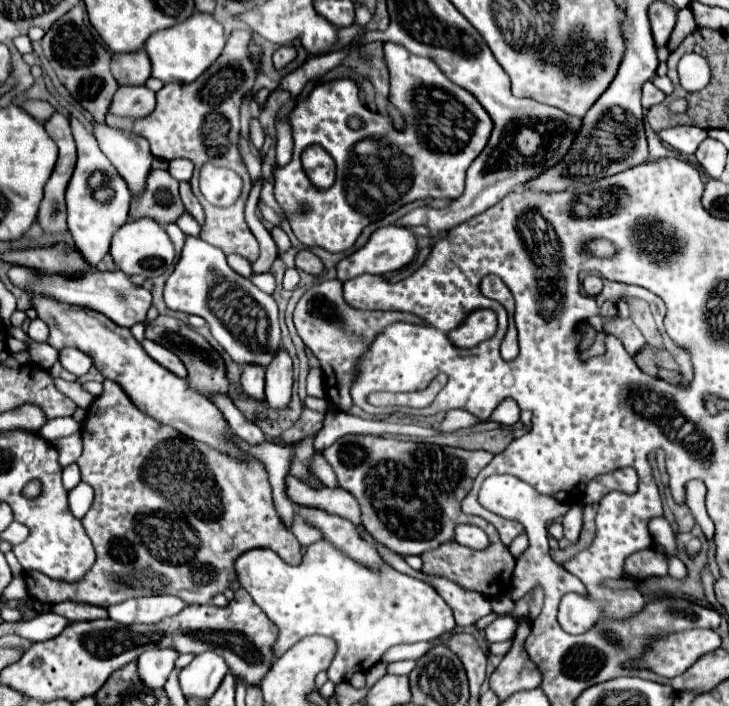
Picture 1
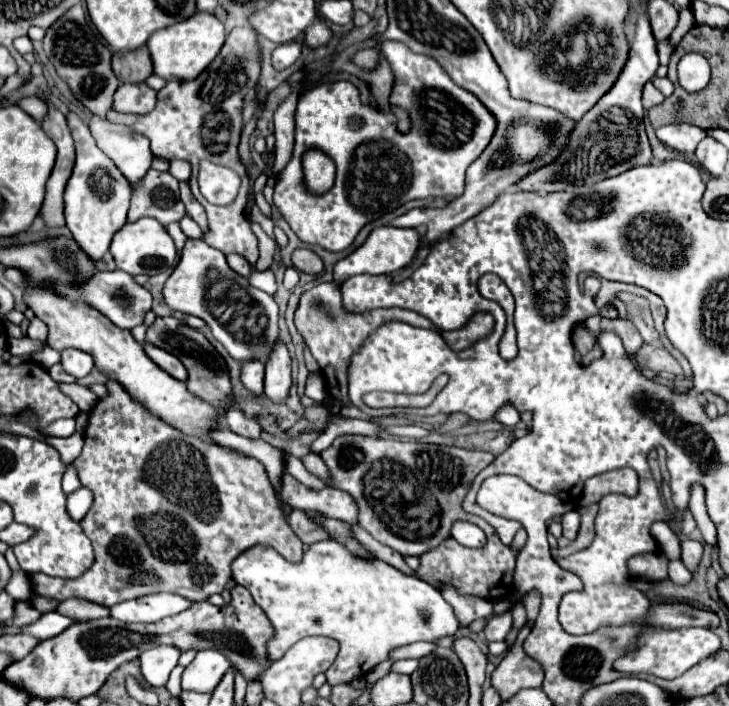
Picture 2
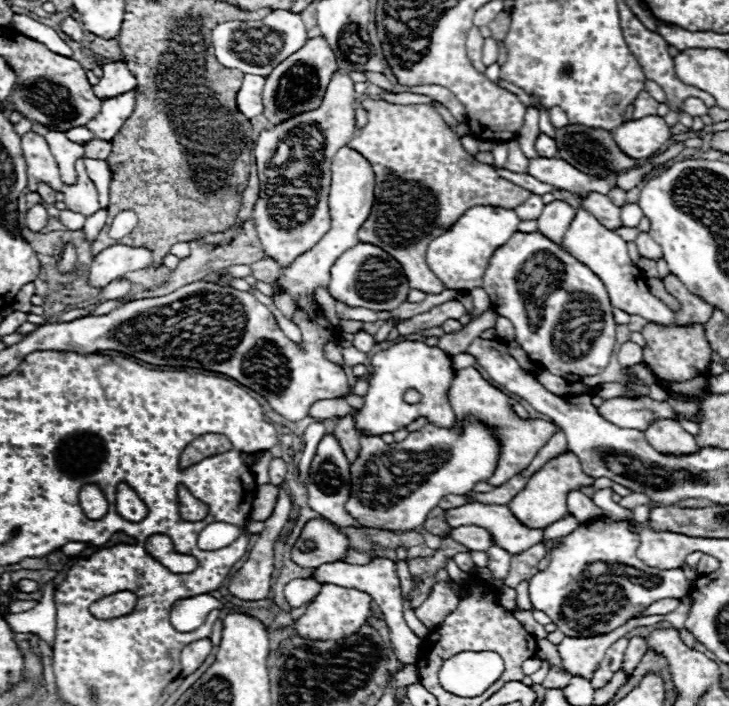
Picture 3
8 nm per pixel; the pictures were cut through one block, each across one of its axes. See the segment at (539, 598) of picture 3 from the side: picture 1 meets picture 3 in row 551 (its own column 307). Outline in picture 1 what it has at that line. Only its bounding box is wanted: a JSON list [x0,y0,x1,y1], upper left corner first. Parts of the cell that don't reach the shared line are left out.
[236,540,456,684]

